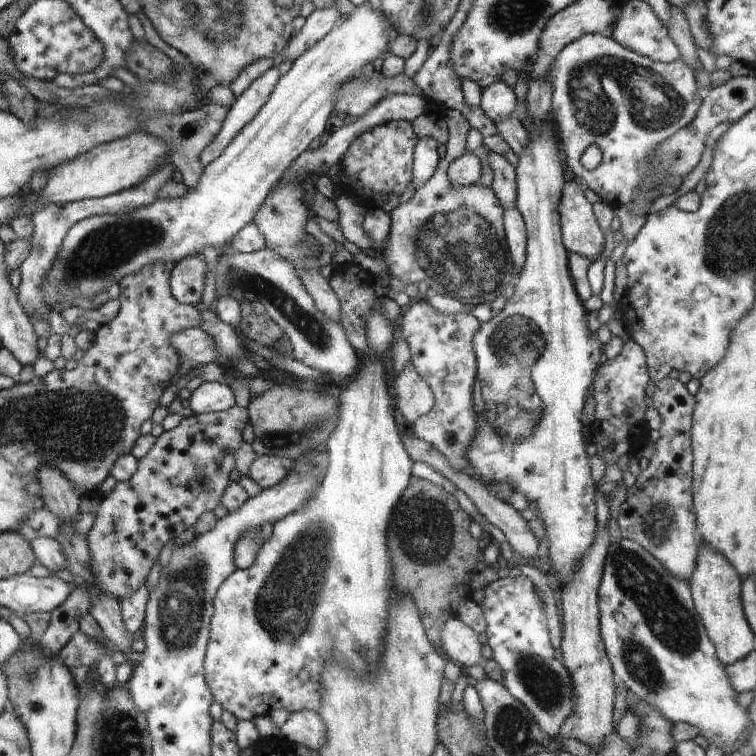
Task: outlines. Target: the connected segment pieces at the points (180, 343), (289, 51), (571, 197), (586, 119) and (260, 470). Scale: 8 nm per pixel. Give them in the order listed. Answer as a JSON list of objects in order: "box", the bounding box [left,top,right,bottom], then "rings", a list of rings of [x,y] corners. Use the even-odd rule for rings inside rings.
[{"box":[170,327,220,365],"rings":[[[200,327],[189,328],[171,337],[170,344],[177,350],[180,360],[190,359],[194,365],[214,363],[220,349],[214,339]]]},{"box":[283,4,340,63],"rings":[[[335,4],[328,9],[316,10],[306,18],[306,22],[292,42],[286,45],[283,52],[283,61],[291,60],[293,63],[302,53],[310,50],[319,40],[334,28],[340,16]]]},{"box":[560,179,604,261],"rings":[[[572,179],[565,184],[560,206],[563,239],[571,253],[595,261],[602,254],[604,234],[596,224],[591,202],[584,198],[582,191]]]},{"box":[549,35,700,209],"rings":[[[584,35],[580,39],[576,39],[573,43],[570,43],[558,54],[557,58],[549,69],[549,76],[551,77],[551,87],[552,87],[552,98],[551,98],[551,109],[550,116],[551,122],[555,125],[555,131],[558,132],[559,142],[561,143],[561,148],[563,149],[563,154],[565,155],[565,163],[567,168],[572,172],[580,181],[583,182],[584,187],[587,188],[589,193],[593,195],[596,199],[604,199],[605,205],[610,205],[613,209],[618,206],[625,205],[630,207],[639,197],[639,189],[643,184],[644,172],[648,170],[646,166],[646,160],[648,154],[655,151],[658,146],[660,146],[665,140],[668,140],[673,134],[676,134],[679,130],[682,130],[685,126],[688,126],[696,116],[698,109],[700,108],[700,94],[698,94],[698,89],[696,88],[696,83],[694,82],[694,74],[690,67],[678,58],[671,63],[661,63],[658,61],[653,61],[651,58],[642,56],[641,53],[637,53],[627,49],[622,46],[618,41],[615,41],[612,37],[608,35]],[[596,144],[602,152],[602,161],[593,170],[587,170],[580,163],[580,156],[588,148]]]},{"box":[250,455,294,489],"rings":[[[259,455],[250,465],[250,477],[263,489],[273,487],[289,475],[294,461],[276,455]]]}]

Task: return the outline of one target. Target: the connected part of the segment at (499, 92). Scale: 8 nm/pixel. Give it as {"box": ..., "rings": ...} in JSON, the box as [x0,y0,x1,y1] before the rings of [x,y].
{"box":[481,80,516,123],"rings":[[[502,80],[481,91],[481,111],[493,123],[515,114],[516,95]]]}

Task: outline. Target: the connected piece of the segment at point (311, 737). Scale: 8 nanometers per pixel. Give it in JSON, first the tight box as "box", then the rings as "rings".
{"box":[280,711,327,755],"rings":[[[312,711],[292,713],[280,728],[281,734],[298,745],[305,746],[317,755],[327,746],[326,724],[322,717]]]}

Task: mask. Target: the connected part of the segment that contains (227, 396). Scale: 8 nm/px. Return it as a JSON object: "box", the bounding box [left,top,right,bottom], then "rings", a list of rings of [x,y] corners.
{"box":[190,381,236,414],"rings":[[[204,381],[191,392],[190,407],[196,414],[225,411],[235,405],[236,394],[224,382]]]}

